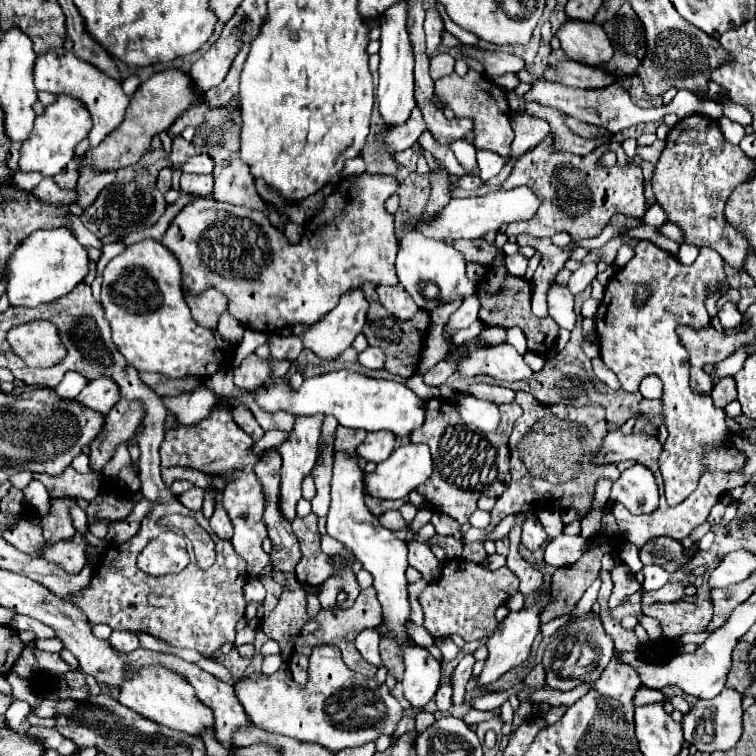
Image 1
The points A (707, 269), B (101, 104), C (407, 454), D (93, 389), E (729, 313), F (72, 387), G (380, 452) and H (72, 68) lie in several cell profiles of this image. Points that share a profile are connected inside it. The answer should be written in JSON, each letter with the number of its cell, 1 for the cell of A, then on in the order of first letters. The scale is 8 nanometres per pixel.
{"A":1,"B":2,"C":3,"D":4,"E":5,"F":6,"G":7,"H":2}

